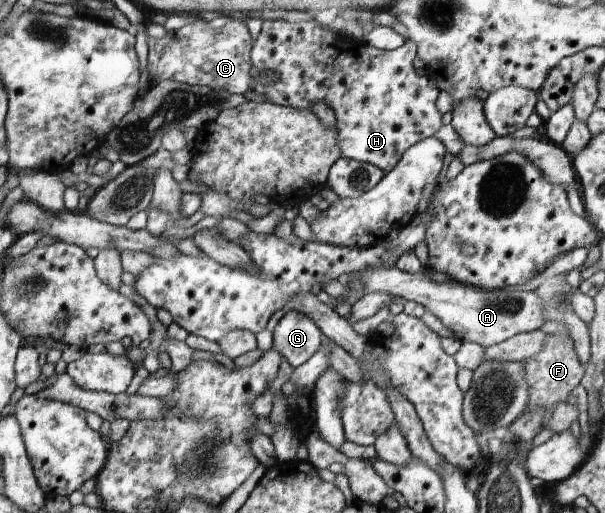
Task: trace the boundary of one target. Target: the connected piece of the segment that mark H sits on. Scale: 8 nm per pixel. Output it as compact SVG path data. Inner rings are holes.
M263 19L261 33L255 40L251 57L252 77L255 79L252 90L258 95L267 96L268 102L278 105L311 110L318 101L328 103L336 117L338 145L342 149L340 157L379 166L385 174L396 167L408 148L434 136L443 127L442 114L436 109L438 87L428 77L416 73L416 45L407 39L399 48L381 50L368 45L368 42L336 35L315 19L295 23ZM264 70L280 71L280 81L266 86L266 79L261 77Z

